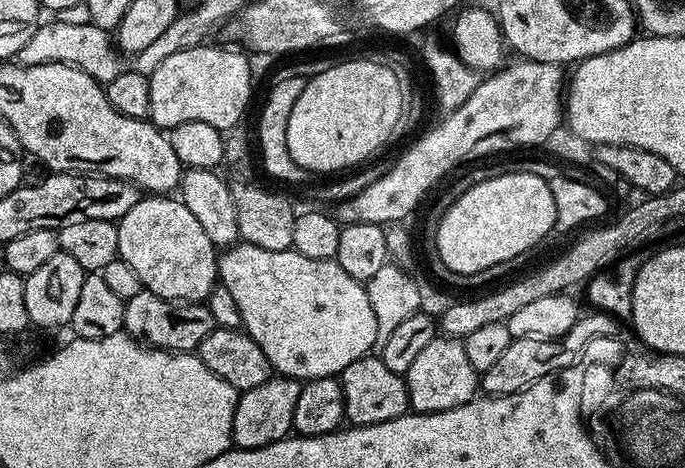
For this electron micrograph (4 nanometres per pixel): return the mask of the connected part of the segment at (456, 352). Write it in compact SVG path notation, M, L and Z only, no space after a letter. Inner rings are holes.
M436 334L418 353L406 375L408 406L413 412L441 412L454 410L466 402L477 399L478 374L466 358L463 339Z

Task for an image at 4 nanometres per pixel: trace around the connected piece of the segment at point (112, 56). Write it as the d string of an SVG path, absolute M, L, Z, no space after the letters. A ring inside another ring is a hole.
M57 22L41 23L32 33L30 42L26 42L26 46L22 46L22 50L18 53L18 60L21 65L72 64L75 68L80 68L101 82L110 81L121 72L122 64L120 64L119 58L121 59L109 33L92 23L86 25L64 25Z

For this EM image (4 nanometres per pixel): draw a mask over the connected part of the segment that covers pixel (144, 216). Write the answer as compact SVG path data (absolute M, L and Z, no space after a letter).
M152 194L142 198L116 224L118 230L119 259L130 262L134 274L138 274L141 285L147 291L158 294L167 300L207 301L212 289L218 283L218 249L206 238L202 222L186 210L179 199L164 194Z

